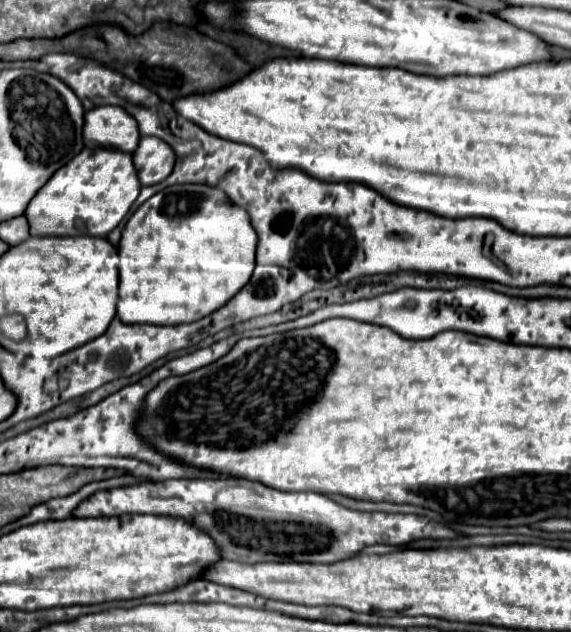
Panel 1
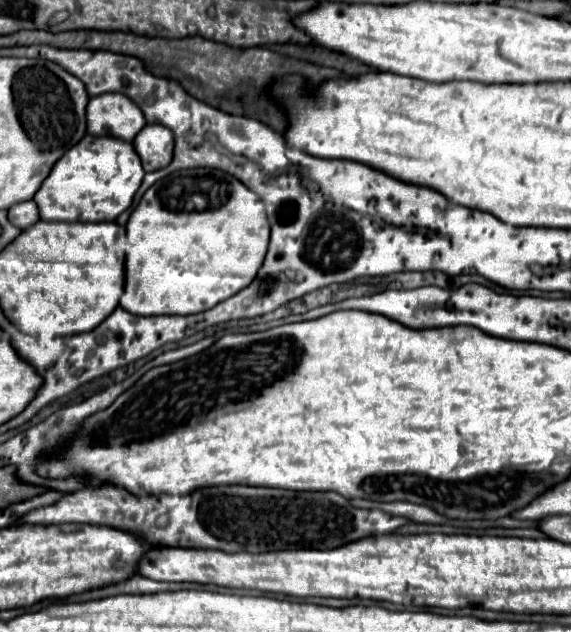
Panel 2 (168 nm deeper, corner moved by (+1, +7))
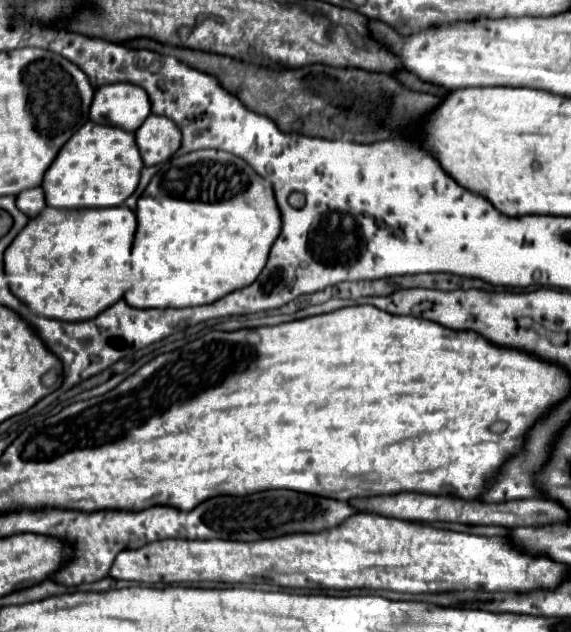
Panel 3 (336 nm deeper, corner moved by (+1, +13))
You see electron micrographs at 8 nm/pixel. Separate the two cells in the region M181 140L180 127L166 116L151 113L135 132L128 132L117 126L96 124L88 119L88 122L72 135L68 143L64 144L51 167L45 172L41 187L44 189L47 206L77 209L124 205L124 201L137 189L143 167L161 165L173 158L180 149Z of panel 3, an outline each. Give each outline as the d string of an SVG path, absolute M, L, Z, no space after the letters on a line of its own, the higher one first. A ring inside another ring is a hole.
M151 113L135 131L135 138L144 167L151 167L173 158L180 149L182 134L173 120Z
M88 122L64 144L48 167L43 182L47 206L62 209L107 208L124 205L140 182L144 163L135 132L117 126Z

